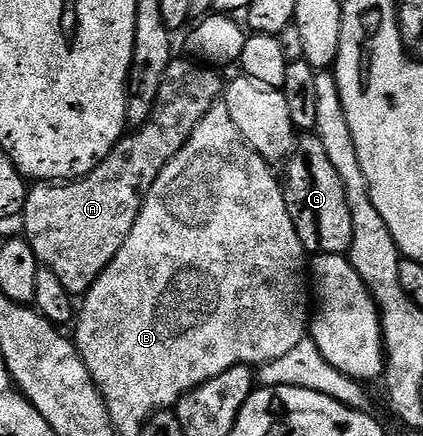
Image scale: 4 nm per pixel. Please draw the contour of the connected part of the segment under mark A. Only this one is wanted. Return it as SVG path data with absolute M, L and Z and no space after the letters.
M173 59L162 75L162 87L158 87L158 99L154 103L154 111L146 123L142 123L131 132L120 138L118 144L90 171L85 177L59 183L36 183L29 188L28 198L24 204L22 222L24 221L23 236L30 243L34 255L39 259L43 268L54 271L62 287L73 295L83 295L91 285L102 275L105 267L112 262L114 255L126 243L134 223L144 206L144 197L148 189L162 175L162 171L182 151L182 147L190 139L194 127L216 105L226 88L225 78L215 73L215 68L193 59Z

